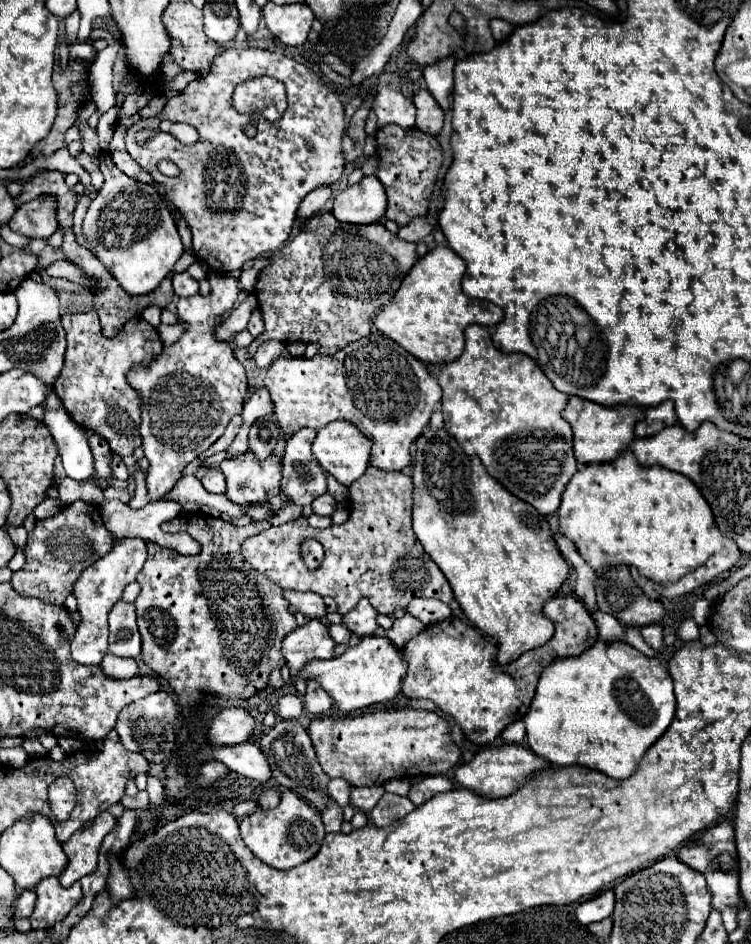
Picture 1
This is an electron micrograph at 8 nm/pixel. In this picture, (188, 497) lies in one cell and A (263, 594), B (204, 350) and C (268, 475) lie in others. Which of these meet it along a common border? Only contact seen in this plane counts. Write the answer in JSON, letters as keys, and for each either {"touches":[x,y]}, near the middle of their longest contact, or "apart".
{"A":{"touches":[192,510]},"B":{"touches":[172,487]},"C":{"touches":[233,501]}}

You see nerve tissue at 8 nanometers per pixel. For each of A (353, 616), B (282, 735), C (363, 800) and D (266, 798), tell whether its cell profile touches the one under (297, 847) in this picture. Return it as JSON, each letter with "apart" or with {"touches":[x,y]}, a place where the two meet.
{"A":"apart","B":{"touches":[310,805]},"C":"apart","D":{"touches":[274,806]}}

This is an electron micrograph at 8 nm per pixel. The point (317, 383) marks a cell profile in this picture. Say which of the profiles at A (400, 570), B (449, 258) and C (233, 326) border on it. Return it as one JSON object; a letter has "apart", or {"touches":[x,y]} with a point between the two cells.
{"A":{"touches":[383,469]},"B":{"touches":[400,345]},"C":"apart"}

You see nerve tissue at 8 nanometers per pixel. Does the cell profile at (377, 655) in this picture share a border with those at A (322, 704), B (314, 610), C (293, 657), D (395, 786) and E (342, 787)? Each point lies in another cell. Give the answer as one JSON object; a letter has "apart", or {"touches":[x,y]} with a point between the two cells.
{"A":{"touches":[324,689]},"B":"apart","C":{"touches":[311,661]},"D":"apart","E":"apart"}

